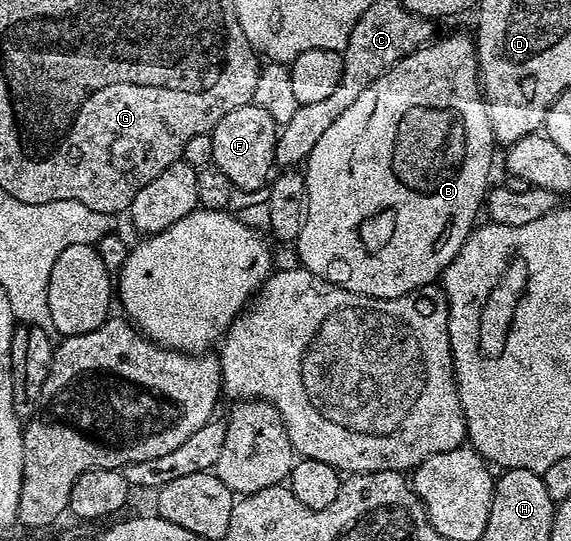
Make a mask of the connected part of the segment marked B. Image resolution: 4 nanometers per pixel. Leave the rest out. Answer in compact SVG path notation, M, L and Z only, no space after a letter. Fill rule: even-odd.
M455 33L452 37L432 40L407 57L403 57L381 79L377 79L361 96L333 119L333 124L317 139L313 151L309 151L305 162L303 182L307 188L307 213L303 217L303 226L299 232L298 264L313 275L325 279L330 285L341 287L345 291L360 293L362 297L377 299L397 299L406 293L412 293L425 286L438 282L443 272L453 263L457 251L465 243L472 229L476 228L475 216L481 213L485 198L489 192L487 176L491 173L491 156L497 150L493 127L489 123L487 102L483 99L483 90L479 84L479 61L475 58L475 42L470 36Z

